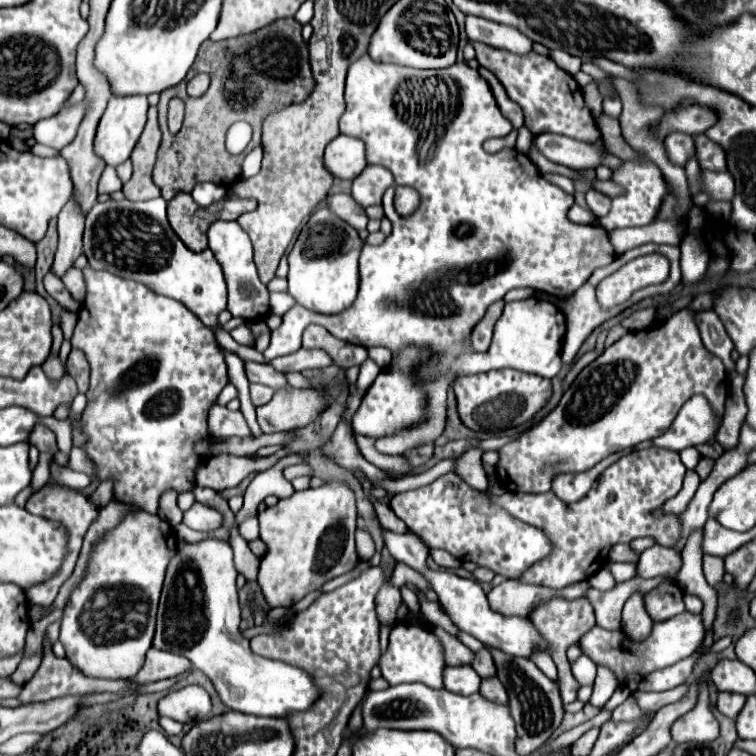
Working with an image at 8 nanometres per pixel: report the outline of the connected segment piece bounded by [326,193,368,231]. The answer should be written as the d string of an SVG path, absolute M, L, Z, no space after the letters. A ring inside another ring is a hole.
M328 195L326 197L326 207L330 207L330 211L340 217L342 221L350 223L354 229L364 229L368 223L368 217L364 213L364 209L350 197L350 195Z

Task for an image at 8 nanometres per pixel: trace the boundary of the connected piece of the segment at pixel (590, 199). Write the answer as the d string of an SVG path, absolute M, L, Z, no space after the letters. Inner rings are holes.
M590 189L586 193L586 203L588 203L588 207L592 209L592 213L596 217L604 217L608 213L608 209L610 209L610 197L606 197L606 195L602 195L602 193L594 191L594 189Z

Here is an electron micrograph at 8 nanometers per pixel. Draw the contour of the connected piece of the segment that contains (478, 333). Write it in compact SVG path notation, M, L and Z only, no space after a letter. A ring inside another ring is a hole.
M503 299L498 303L494 303L488 313L484 315L484 319L474 327L474 333L472 333L472 347L476 351L488 351L490 343L492 343L492 335L494 335L494 325L496 321L500 319L503 312L505 302Z

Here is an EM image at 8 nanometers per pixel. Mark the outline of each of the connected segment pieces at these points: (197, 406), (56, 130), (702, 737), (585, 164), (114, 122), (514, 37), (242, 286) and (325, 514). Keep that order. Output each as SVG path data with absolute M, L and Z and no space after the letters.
M84 267L82 273L84 273L84 281L86 281L86 301L84 301L80 313L78 313L78 323L76 323L76 329L74 329L74 335L72 335L72 347L82 349L86 353L86 359L88 359L90 367L92 367L90 391L86 393L88 405L82 411L82 427L84 427L84 433L88 435L88 443L86 443L84 451L92 457L92 461L96 465L96 471L98 471L98 477L102 481L108 479L108 477L114 479L114 497L118 501L134 503L140 509L144 509L146 513L156 513L158 511L158 499L166 489L172 487L178 493L182 493L182 491L188 491L188 489L196 487L194 471L196 471L198 463L210 455L210 445L214 443L214 439L208 433L206 417L208 417L208 409L214 405L216 397L220 395L220 391L228 383L228 373L226 373L226 363L224 363L224 349L216 341L212 329L204 327L204 323L200 323L200 319L188 307L184 307L180 301L158 295L142 283L112 275L108 271L96 271L92 267Z
M78 103L74 107L58 111L56 115L52 115L48 119L42 119L40 123L34 125L36 143L48 145L48 147L60 151L76 137L76 129L84 117L84 111L86 111L84 103Z
M702 681L696 707L672 725L672 739L676 743L710 743L716 741L716 737L720 737L720 727L710 709L708 684Z
M540 133L534 137L534 147L550 161L566 165L570 169L596 169L602 161L604 143L584 143L576 139L568 139L564 135Z
M112 95L110 101L108 101L108 107L100 119L100 125L98 125L98 133L96 133L96 141L94 141L94 149L96 149L96 155L100 155L106 165L112 165L112 167L118 167L120 163L124 163L136 141L140 139L142 131L144 131L144 125L146 125L146 113L148 113L148 99L146 95Z
M466 17L466 33L470 41L480 41L498 49L508 49L514 53L528 53L532 51L532 41L526 39L514 27L494 23L482 17Z
M216 221L208 229L208 247L214 257L220 261L224 279L228 285L228 311L234 317L242 317L244 321L262 321L270 311L268 289L260 283L254 259L252 259L252 243L248 233L238 225L238 221Z
M332 479L322 487L312 491L296 491L288 499L280 499L274 507L266 507L260 515L260 539L268 545L266 555L260 563L258 583L270 607L290 609L310 591L320 589L326 581L348 573L354 569L358 555L354 549L354 533L356 533L356 497L348 483Z

